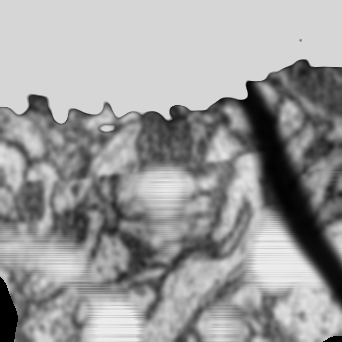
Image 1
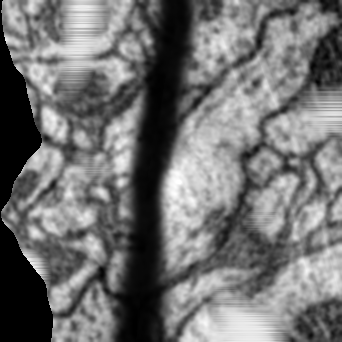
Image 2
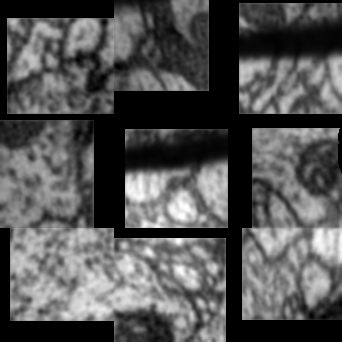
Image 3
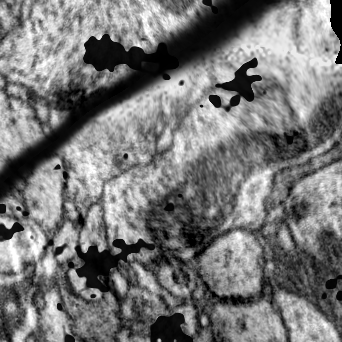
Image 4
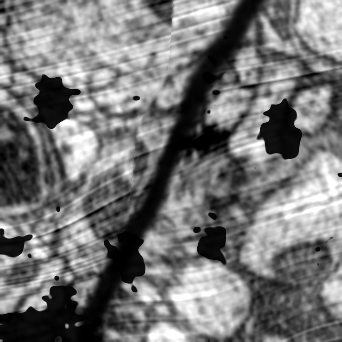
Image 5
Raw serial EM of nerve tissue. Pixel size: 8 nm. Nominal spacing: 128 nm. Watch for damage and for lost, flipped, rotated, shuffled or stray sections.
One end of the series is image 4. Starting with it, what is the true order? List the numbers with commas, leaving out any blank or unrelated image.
4, 3, 5, 1, 2

